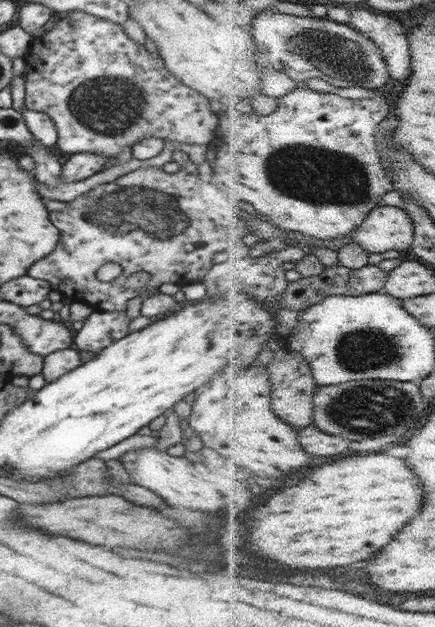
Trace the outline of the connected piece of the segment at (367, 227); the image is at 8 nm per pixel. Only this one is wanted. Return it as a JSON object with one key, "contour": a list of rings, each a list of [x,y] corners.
{"contour":[[[383,203],[358,228],[353,240],[371,253],[410,249],[416,240],[415,220],[404,207]]]}

